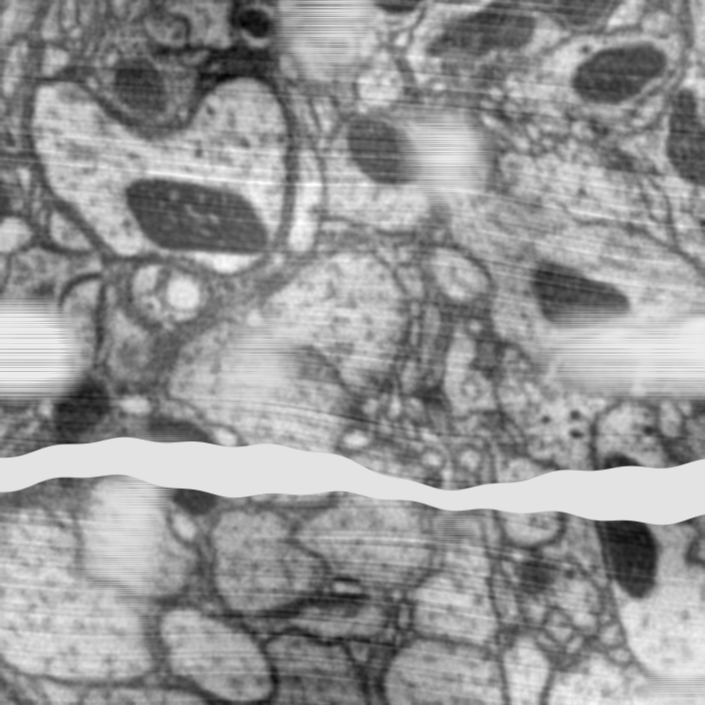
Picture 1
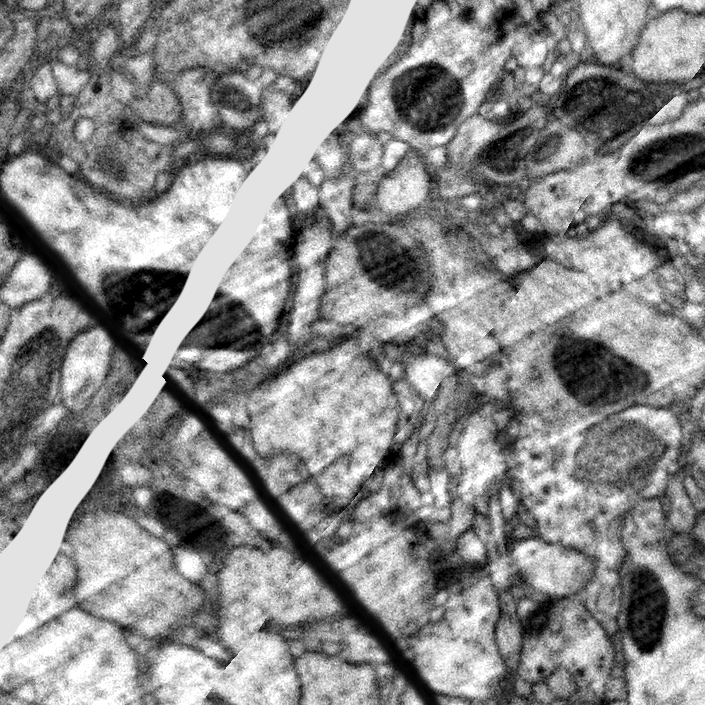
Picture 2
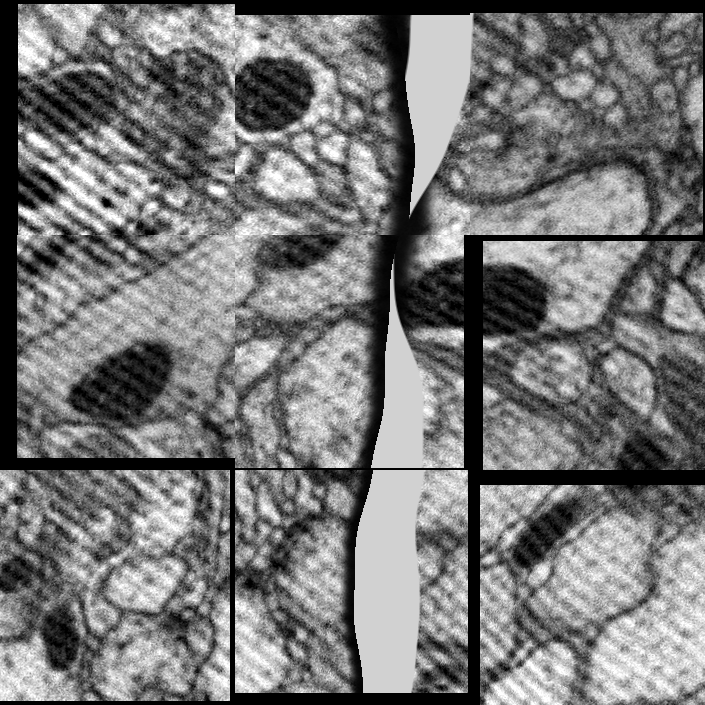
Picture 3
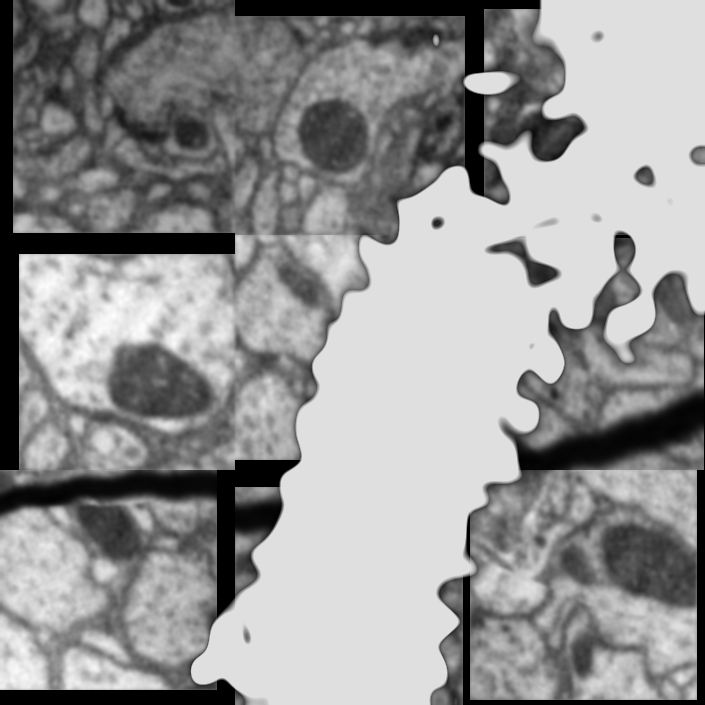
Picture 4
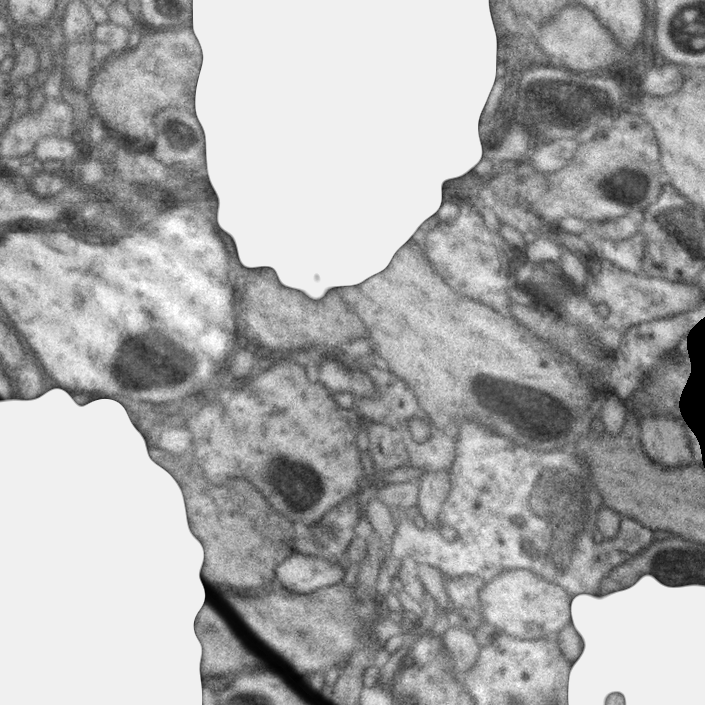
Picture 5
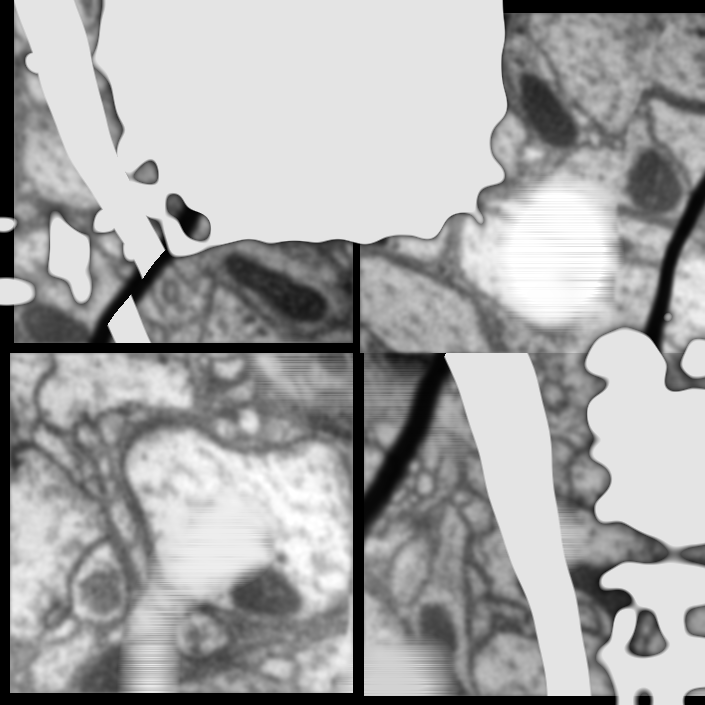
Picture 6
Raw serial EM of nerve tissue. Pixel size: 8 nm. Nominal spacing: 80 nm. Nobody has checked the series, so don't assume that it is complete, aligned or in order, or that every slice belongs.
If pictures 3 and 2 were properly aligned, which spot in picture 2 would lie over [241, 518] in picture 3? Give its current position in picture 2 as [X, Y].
[470, 508]

